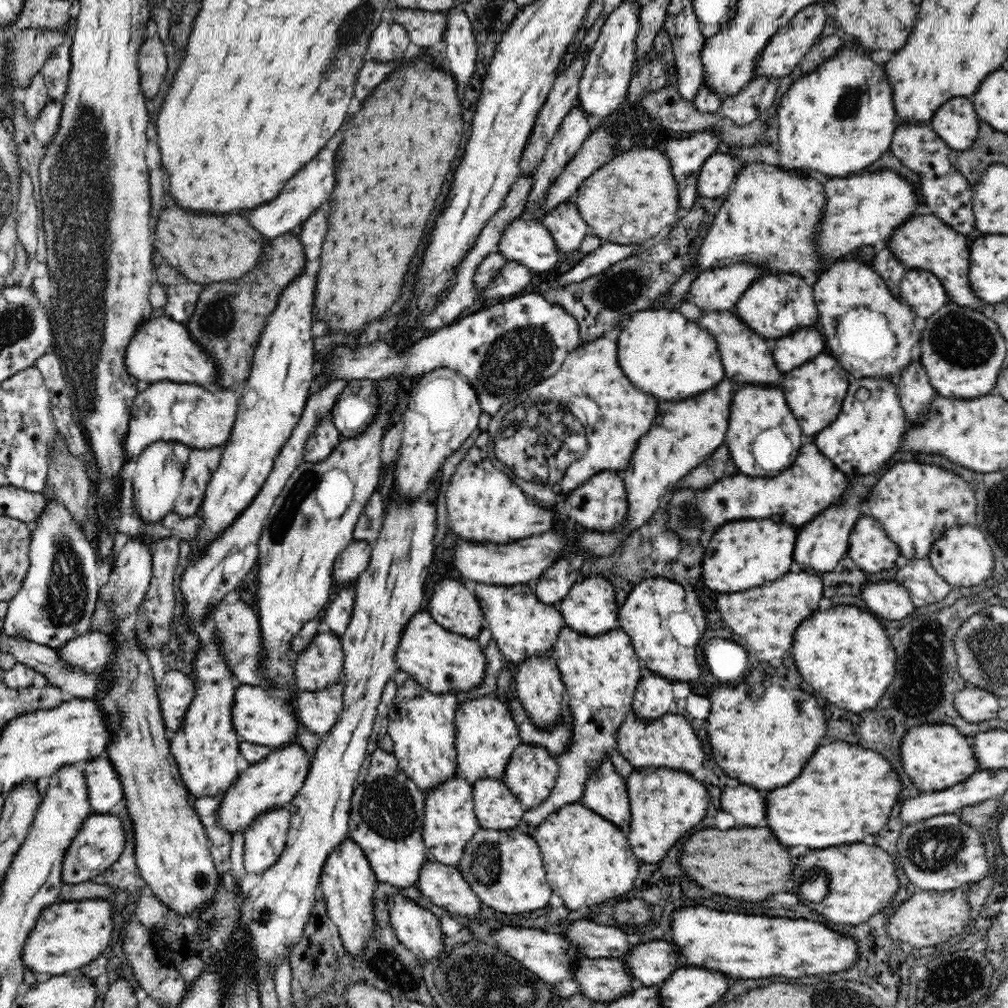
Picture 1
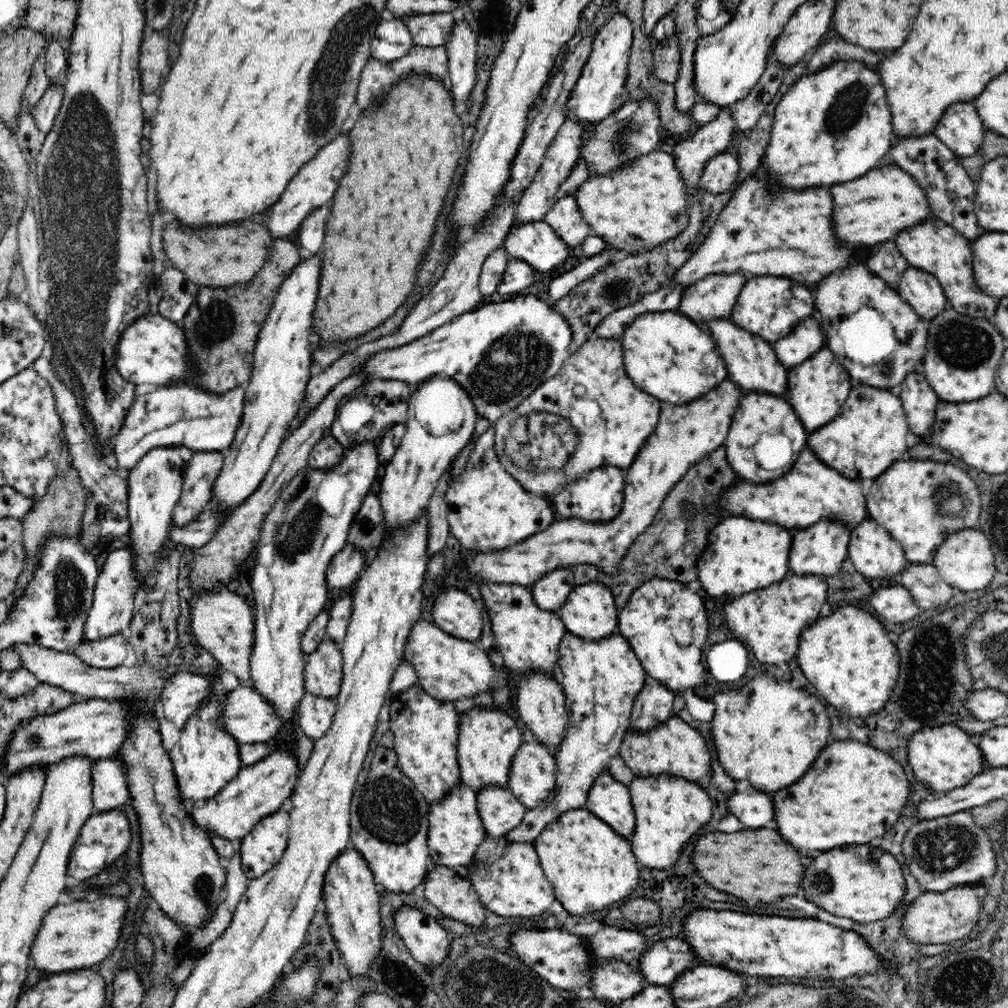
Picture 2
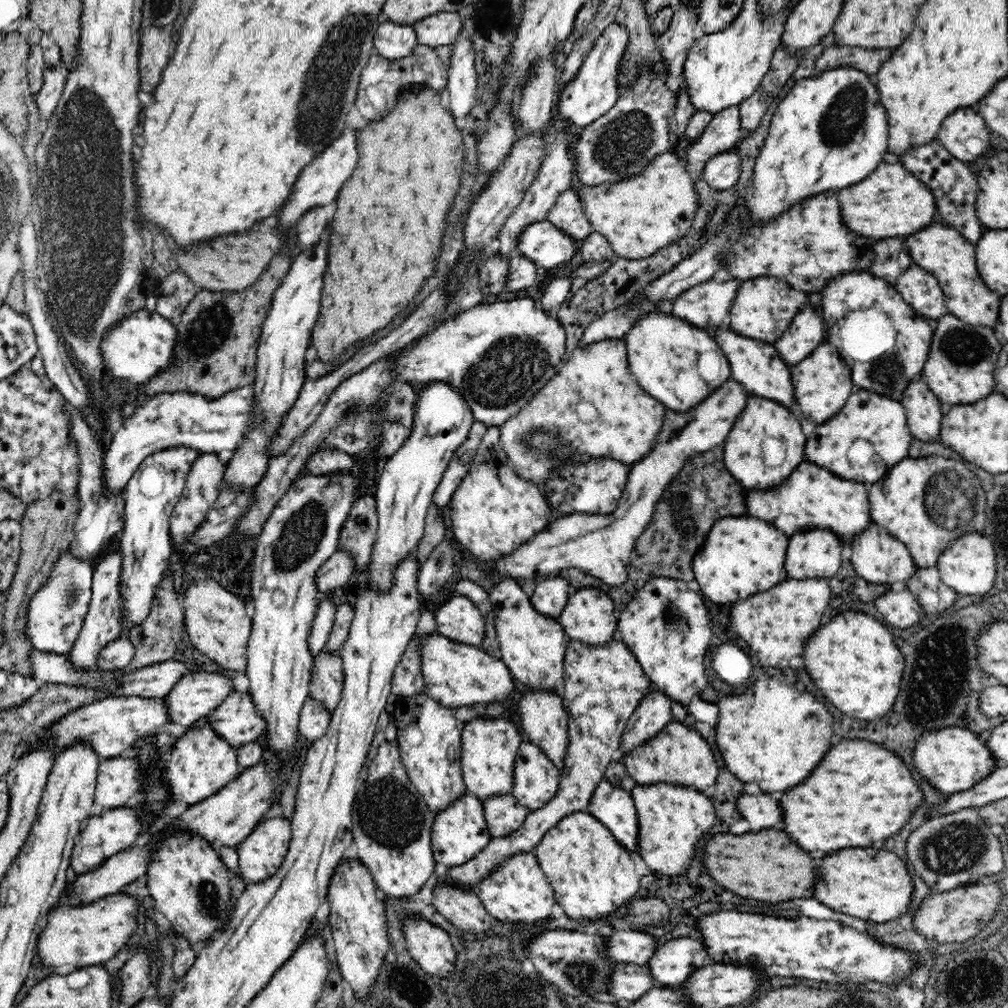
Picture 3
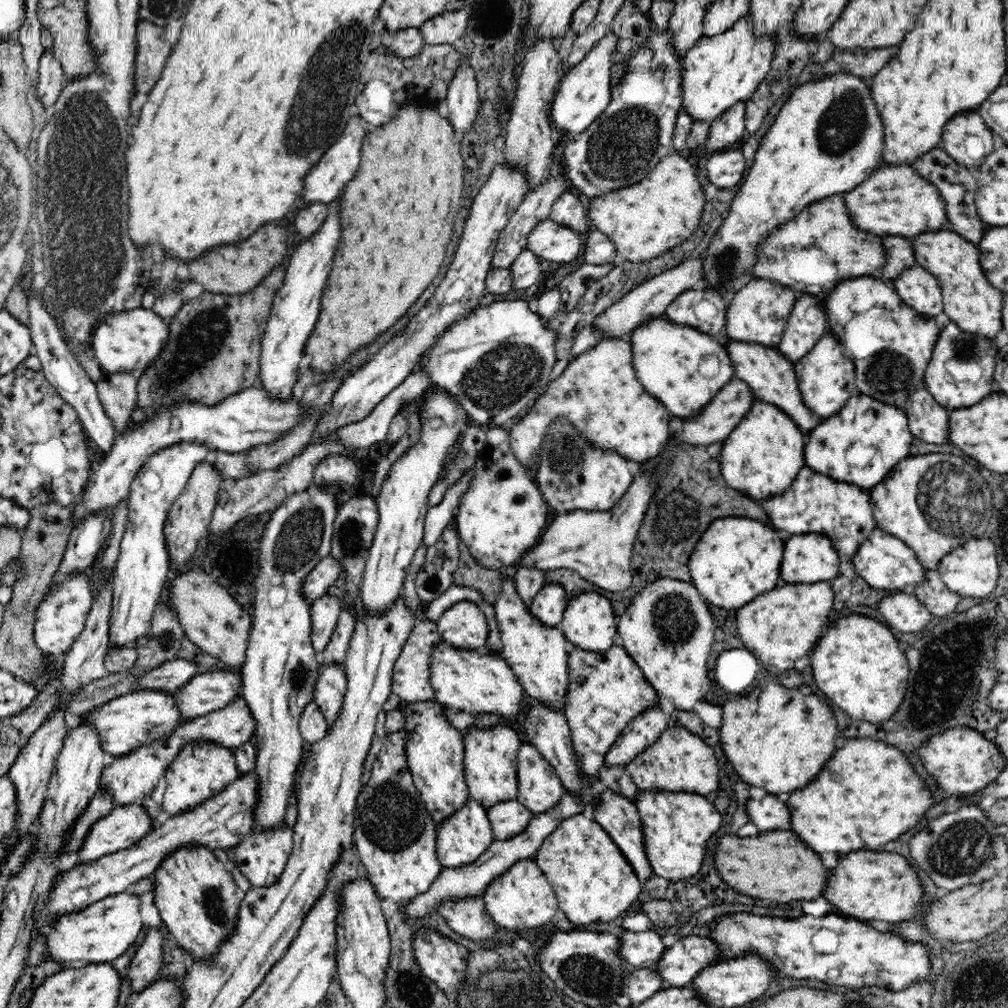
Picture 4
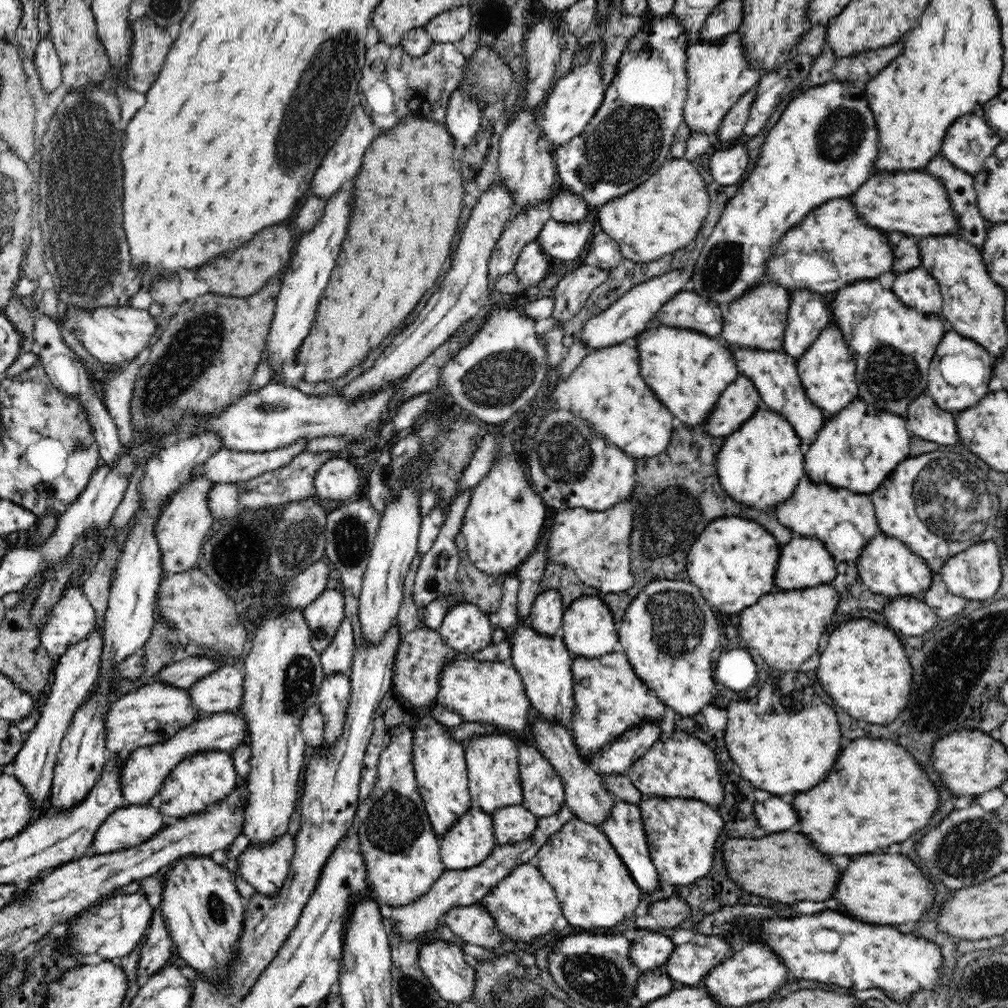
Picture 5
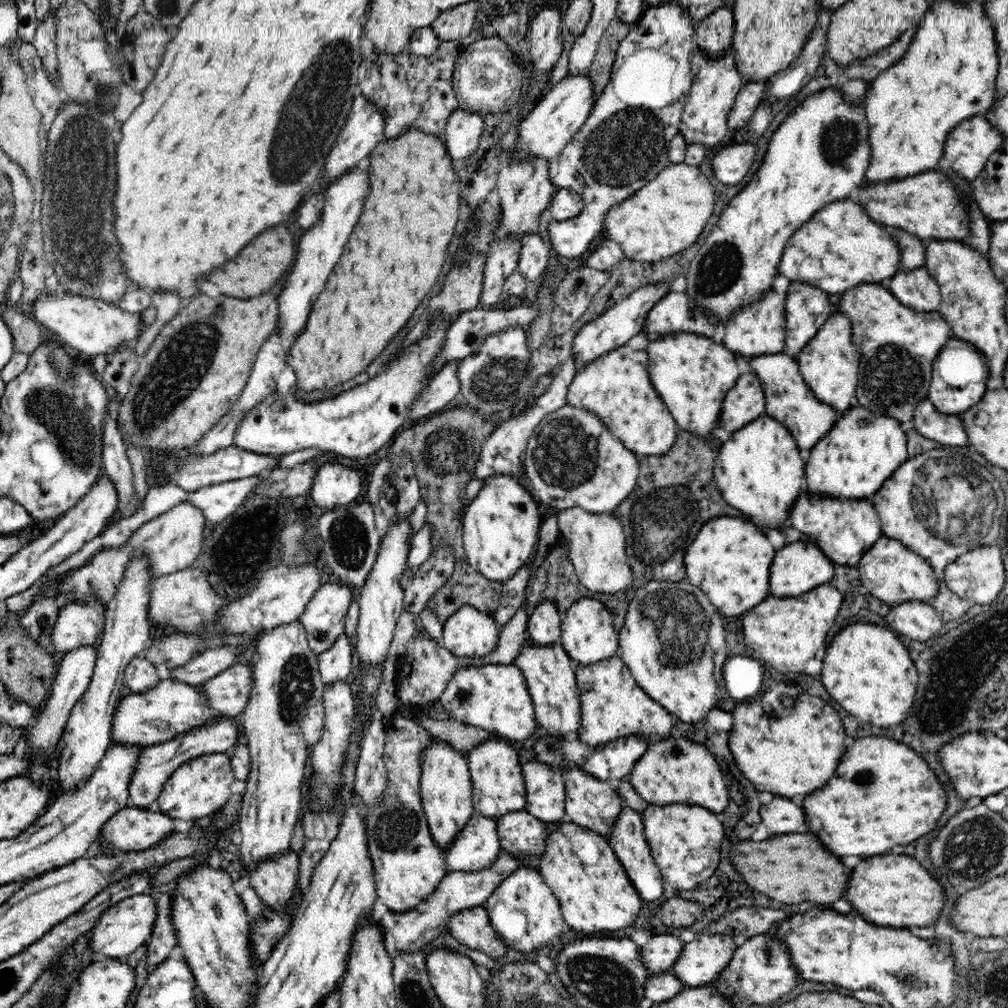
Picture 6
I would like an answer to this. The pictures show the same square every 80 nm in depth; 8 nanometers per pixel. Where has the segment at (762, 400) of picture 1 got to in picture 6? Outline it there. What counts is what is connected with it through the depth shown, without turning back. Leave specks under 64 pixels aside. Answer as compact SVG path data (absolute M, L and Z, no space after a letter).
M764 414L724 436L713 468L715 483L724 500L746 516L744 520L754 522L762 532L776 530L788 526L790 508L807 488L804 458L785 425Z

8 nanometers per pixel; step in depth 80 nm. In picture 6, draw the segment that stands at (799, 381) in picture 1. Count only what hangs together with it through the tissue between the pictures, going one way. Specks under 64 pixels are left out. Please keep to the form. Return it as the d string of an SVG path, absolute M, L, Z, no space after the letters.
M832 313L814 338L795 357L802 378L820 402L830 405L836 411L849 408L857 389L860 351L854 345L850 319L844 313Z

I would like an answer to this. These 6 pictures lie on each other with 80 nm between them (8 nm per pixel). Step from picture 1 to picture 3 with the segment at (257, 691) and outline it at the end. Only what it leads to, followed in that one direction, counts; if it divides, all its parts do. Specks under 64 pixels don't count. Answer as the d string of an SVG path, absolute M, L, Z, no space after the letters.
M234 690L218 709L207 715L206 719L211 724L209 728L215 730L216 734L236 748L252 741L261 742L267 727L266 721L257 713L256 705L248 692L242 693L237 690Z

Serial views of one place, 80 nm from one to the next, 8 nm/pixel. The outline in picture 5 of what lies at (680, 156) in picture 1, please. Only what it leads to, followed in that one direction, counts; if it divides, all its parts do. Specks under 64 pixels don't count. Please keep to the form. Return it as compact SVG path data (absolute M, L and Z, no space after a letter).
M755 88L745 92L730 108L723 118L718 132L714 134L714 146L719 148L721 141L728 141L743 136L742 130L746 126L750 114L750 106L756 98Z

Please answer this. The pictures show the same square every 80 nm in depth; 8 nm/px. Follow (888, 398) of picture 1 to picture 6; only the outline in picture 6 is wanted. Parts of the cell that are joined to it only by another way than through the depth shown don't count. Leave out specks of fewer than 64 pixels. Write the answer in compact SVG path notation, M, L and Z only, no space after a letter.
M863 406L850 409L830 432L805 453L807 491L830 498L870 498L894 471L910 458L907 437L899 420L878 416Z

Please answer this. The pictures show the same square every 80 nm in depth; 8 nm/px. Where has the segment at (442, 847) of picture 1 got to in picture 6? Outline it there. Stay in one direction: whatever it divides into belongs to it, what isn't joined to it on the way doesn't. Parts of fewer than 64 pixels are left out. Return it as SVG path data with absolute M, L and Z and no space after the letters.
M474 812L458 836L444 848L448 871L478 872L490 868L503 850L496 821Z

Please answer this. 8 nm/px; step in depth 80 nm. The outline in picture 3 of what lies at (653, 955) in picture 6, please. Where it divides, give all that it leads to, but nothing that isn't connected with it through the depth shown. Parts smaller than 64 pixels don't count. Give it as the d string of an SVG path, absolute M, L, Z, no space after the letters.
M634 929L616 930L609 937L604 937L604 949L606 949L609 958L612 958L616 963L632 963L638 966L647 965L657 946L658 942L656 942L653 935Z

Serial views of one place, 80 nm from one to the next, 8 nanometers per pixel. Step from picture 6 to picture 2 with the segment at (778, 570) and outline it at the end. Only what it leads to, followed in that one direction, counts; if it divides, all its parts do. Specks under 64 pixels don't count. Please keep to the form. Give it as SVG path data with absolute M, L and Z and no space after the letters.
M820 520L808 528L794 532L790 558L788 559L791 574L830 576L840 570L842 563L847 559L851 531L839 520Z

